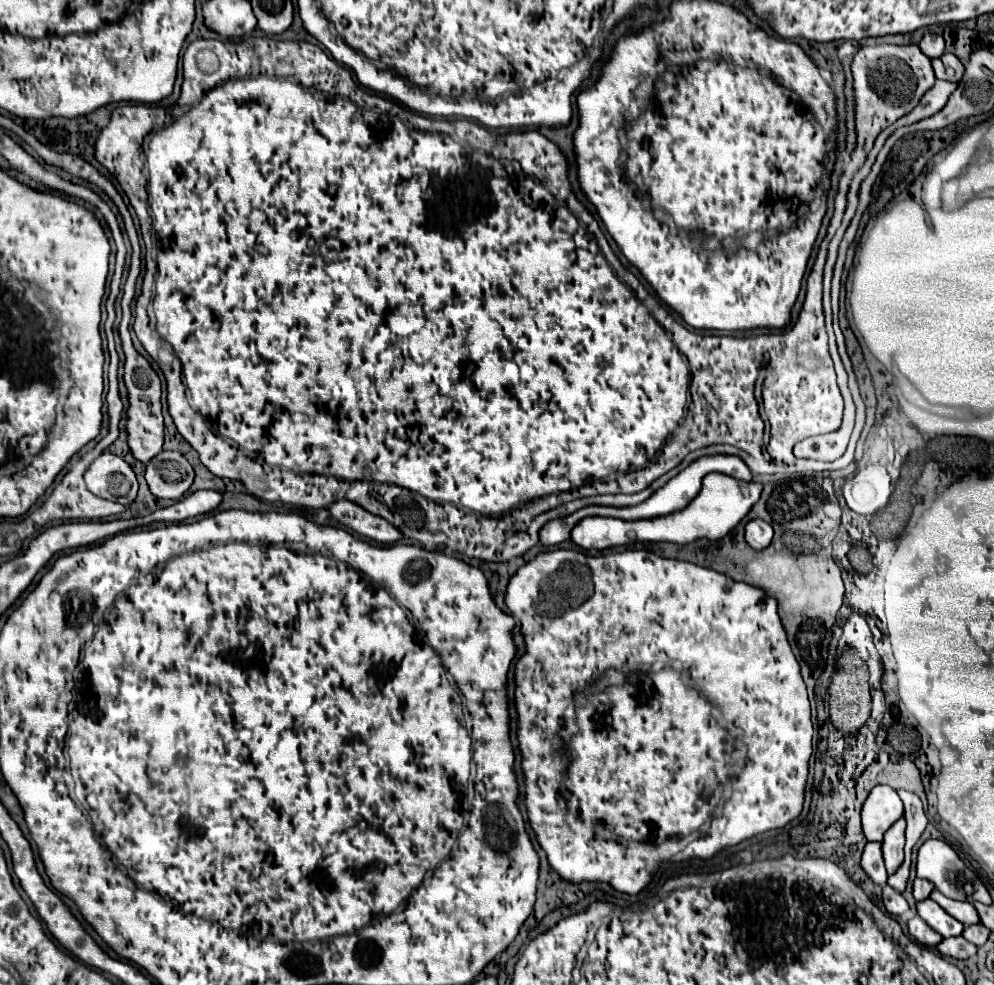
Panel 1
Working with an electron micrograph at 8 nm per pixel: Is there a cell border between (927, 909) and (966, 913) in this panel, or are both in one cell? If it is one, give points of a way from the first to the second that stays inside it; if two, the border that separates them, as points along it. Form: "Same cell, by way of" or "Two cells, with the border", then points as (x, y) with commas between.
Two cells, with the border (930, 897), (965, 927)

